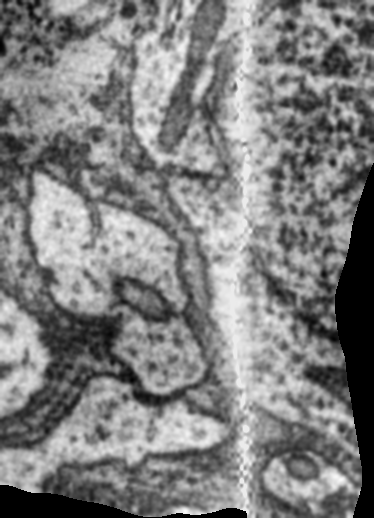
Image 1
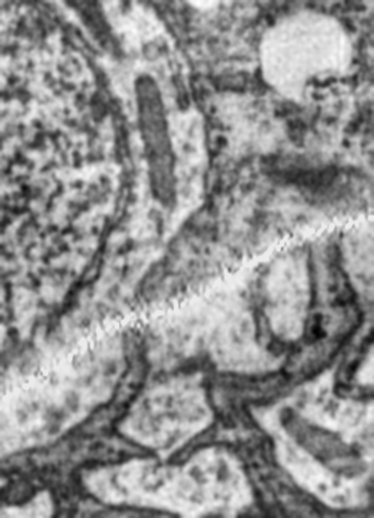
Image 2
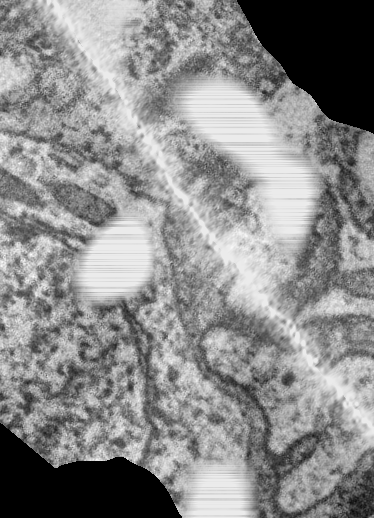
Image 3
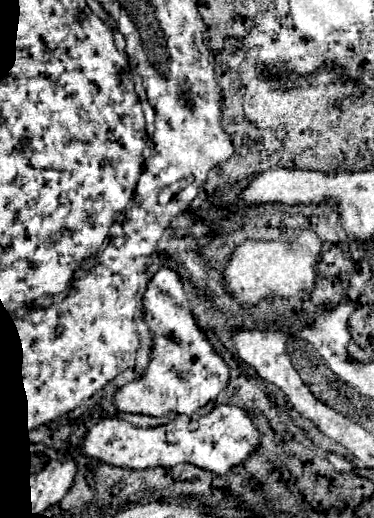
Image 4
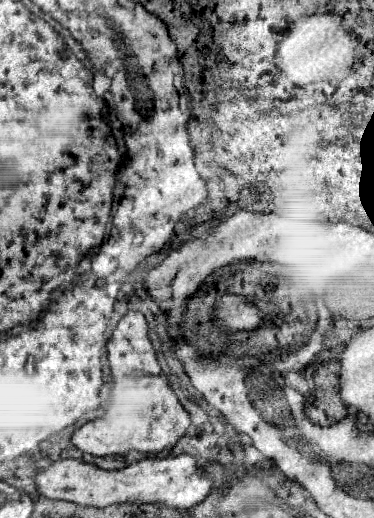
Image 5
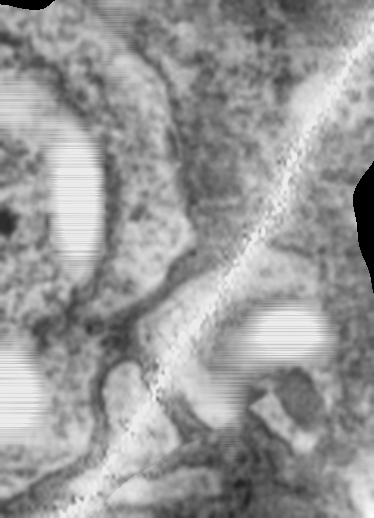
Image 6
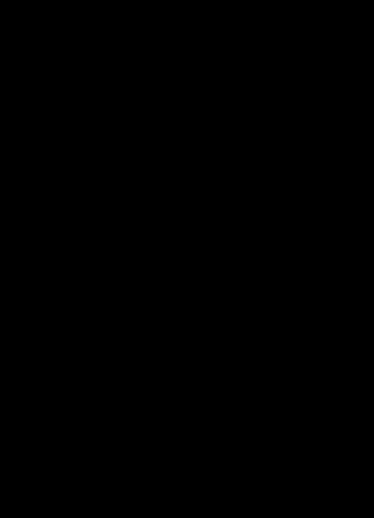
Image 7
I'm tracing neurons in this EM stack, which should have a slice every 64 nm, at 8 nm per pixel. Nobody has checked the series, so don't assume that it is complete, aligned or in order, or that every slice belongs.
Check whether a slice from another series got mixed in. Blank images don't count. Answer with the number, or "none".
none

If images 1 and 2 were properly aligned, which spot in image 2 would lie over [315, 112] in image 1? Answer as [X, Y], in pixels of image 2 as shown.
[31, 146]

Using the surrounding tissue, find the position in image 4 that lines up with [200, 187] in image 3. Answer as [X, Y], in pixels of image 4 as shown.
[276, 186]

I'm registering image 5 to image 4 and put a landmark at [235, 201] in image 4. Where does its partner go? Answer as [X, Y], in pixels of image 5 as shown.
[210, 247]

